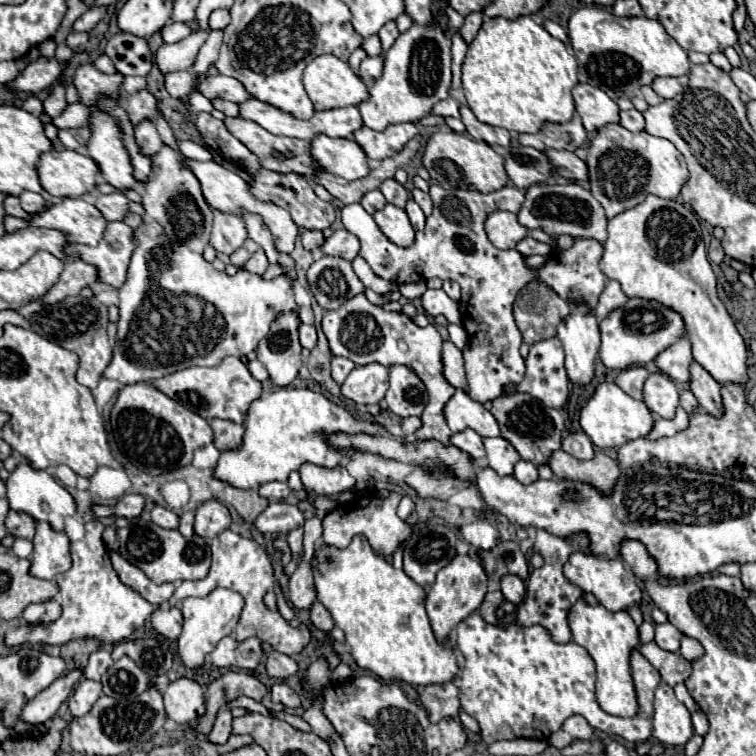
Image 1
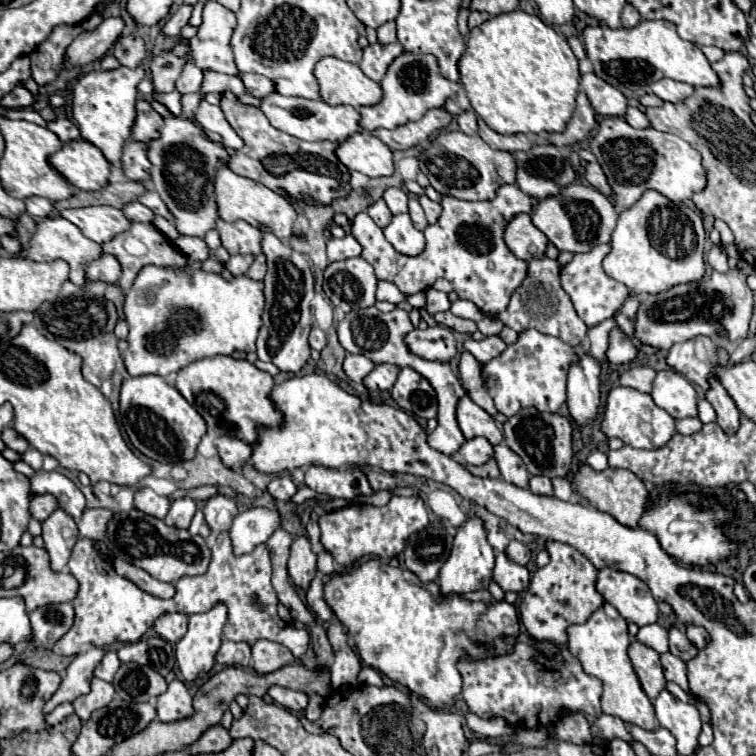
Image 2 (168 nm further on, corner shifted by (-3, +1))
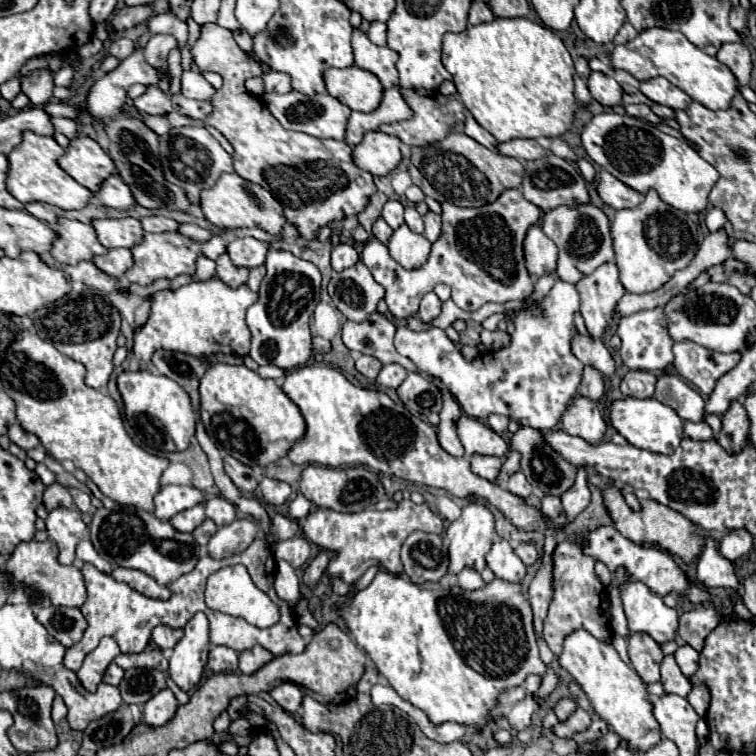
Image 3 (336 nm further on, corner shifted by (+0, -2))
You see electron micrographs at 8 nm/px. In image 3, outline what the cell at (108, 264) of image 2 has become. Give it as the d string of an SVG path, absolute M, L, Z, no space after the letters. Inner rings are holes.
M109 249L109 253L97 255L93 259L93 263L101 271L107 271L107 275L121 277L121 275L125 275L127 269L133 267L133 253L131 253L131 249Z

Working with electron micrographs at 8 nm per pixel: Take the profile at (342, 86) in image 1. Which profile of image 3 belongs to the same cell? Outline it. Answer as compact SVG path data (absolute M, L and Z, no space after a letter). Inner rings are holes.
M355 65L325 71L325 85L327 91L335 95L341 103L361 113L375 111L383 97L381 81L371 71Z

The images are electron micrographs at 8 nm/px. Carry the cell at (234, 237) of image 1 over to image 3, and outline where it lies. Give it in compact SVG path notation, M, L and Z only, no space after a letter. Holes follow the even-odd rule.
M243 237L243 239L233 239L227 245L227 253L231 257L231 261L237 267L259 267L265 263L265 255L267 255L269 247L263 241L257 241L253 237Z

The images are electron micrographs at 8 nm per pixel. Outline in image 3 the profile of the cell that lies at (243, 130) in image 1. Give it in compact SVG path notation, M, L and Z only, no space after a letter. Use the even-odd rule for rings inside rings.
M215 23L201 27L201 37L191 55L201 71L215 71L223 77L223 87L215 91L213 111L203 125L211 125L225 135L233 147L235 171L275 195L283 205L285 219L297 227L303 241L315 241L323 225L359 215L369 205L371 195L377 191L373 175L353 163L353 149L345 141L319 139L281 127L265 101L245 89L245 79L263 75L263 71L255 59L237 47L231 31Z

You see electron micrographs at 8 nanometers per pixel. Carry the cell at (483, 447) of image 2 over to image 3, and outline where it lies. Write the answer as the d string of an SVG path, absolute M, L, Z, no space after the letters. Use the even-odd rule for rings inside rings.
M475 455L475 459L469 459L469 461L471 461L471 469L487 481L495 481L499 477L499 469L503 465L501 459L485 457L485 455Z

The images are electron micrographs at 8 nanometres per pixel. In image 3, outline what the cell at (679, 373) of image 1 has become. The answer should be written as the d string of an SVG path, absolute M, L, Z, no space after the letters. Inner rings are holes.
M691 341L673 343L673 355L677 373L699 387L705 395L711 395L717 379L731 371L741 359L739 353L717 353Z

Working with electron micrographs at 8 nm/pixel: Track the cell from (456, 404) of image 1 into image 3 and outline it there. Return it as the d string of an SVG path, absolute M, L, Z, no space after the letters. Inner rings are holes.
M463 415L459 419L457 431L459 431L459 439L465 447L467 457L473 457L473 455L505 457L505 453L509 449L509 445L479 419L471 419L471 417Z

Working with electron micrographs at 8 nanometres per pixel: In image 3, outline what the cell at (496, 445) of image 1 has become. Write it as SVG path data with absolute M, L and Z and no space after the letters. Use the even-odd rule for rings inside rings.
M515 473L515 475L511 475L511 479L507 481L507 491L511 491L513 495L517 495L517 497L521 497L521 499L527 499L527 497L531 495L533 487L527 483L527 479L525 479L523 473Z

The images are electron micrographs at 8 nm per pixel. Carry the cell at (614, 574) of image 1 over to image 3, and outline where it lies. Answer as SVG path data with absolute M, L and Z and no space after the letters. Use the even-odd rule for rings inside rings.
M631 581L621 587L623 607L631 631L649 633L657 643L675 639L677 611L667 607L659 595L655 595L645 583Z

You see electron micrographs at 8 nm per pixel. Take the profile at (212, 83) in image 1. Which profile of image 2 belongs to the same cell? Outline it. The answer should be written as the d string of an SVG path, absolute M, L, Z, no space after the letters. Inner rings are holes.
M240 74L244 86L246 86L246 92L256 96L256 98L264 98L268 96L270 92L274 92L274 84L272 80L266 80L266 76L258 76L258 74Z

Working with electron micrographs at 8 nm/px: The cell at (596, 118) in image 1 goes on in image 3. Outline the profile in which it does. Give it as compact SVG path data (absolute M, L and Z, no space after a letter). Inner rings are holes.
M599 71L591 73L589 91L591 91L593 99L597 99L601 105L615 107L615 105L621 103L621 93L623 93L621 85L613 77L609 77L605 73L599 73Z

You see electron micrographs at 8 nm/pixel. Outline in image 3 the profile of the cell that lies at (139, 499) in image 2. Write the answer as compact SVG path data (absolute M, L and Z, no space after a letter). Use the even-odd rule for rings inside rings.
M167 485L161 487L159 495L155 495L155 515L159 519L171 519L179 511L191 509L205 501L205 493L191 485Z

